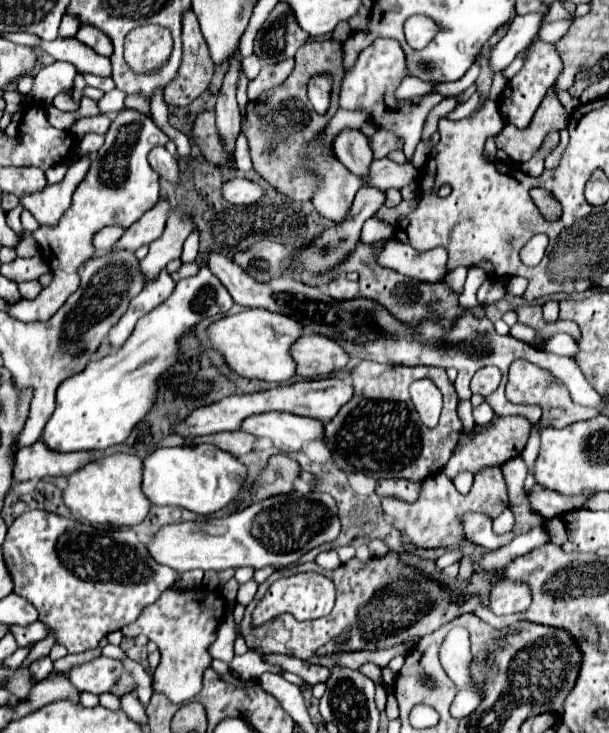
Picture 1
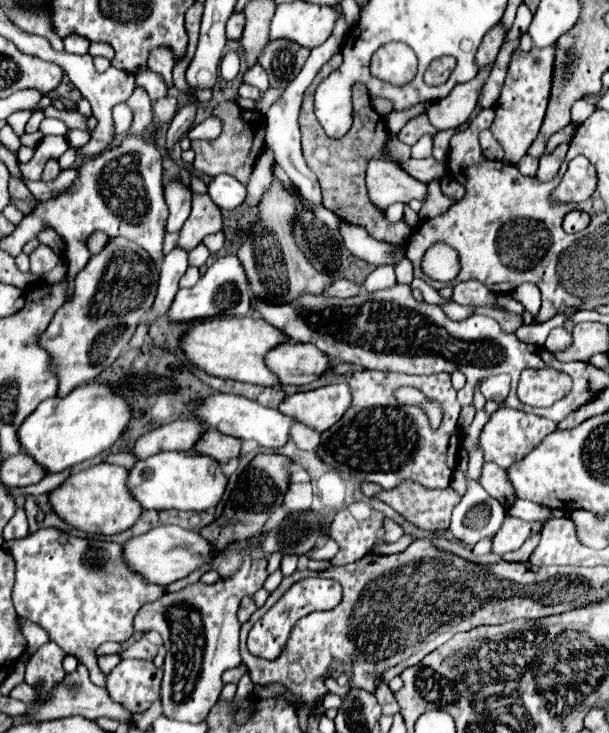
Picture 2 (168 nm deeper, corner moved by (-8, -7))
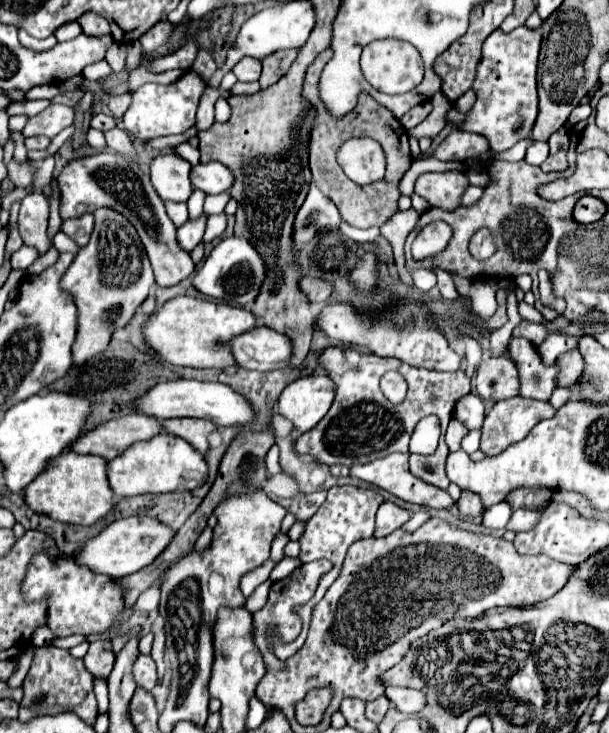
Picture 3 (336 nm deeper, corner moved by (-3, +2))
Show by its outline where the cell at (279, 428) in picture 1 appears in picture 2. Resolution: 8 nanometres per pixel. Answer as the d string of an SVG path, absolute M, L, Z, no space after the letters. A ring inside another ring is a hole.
M213 394L209 396L209 400L205 400L203 404L197 406L195 416L199 420L203 420L209 428L215 428L223 434L241 438L241 440L255 440L259 442L263 448L283 448L287 444L289 438L289 430L295 424L295 420L291 416L281 414L275 408L267 408L263 404L257 404L253 400L247 400L243 396L235 396L235 394Z

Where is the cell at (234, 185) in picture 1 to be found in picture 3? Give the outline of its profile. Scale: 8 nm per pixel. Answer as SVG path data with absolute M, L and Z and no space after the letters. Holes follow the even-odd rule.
M198 163L190 171L190 181L194 189L200 189L208 195L218 195L230 191L234 177L232 171L222 163Z

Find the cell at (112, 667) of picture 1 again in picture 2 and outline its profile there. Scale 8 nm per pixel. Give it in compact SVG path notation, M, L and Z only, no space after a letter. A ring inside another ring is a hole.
M121 660L105 676L105 690L113 702L139 714L159 698L161 676L163 670L149 660Z

